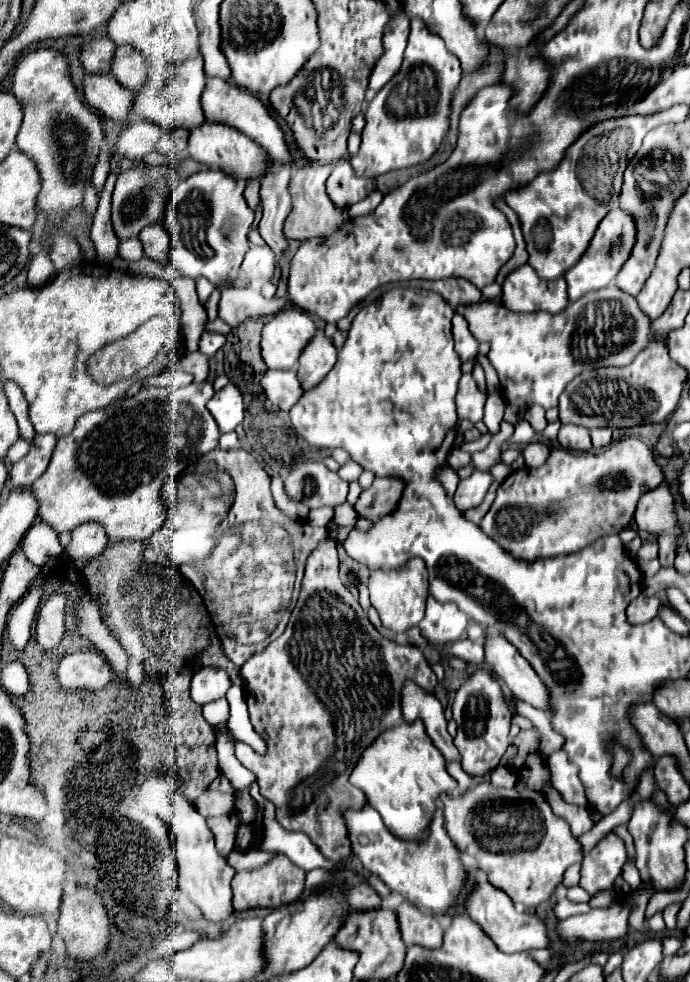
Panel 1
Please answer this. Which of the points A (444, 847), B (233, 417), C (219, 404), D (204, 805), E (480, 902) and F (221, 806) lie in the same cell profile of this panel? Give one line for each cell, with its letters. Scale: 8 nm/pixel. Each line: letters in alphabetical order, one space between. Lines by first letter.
A
B C
D F
E

